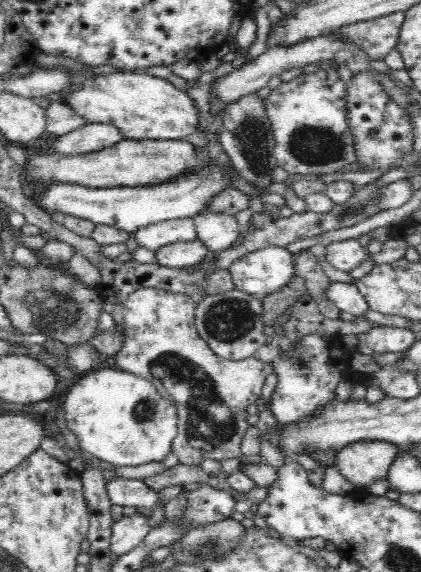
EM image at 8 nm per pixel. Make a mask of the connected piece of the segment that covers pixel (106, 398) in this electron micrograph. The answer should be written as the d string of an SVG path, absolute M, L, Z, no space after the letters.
M111 366L92 370L78 378L60 409L87 456L115 467L165 459L177 434L177 407L164 399L152 382Z

